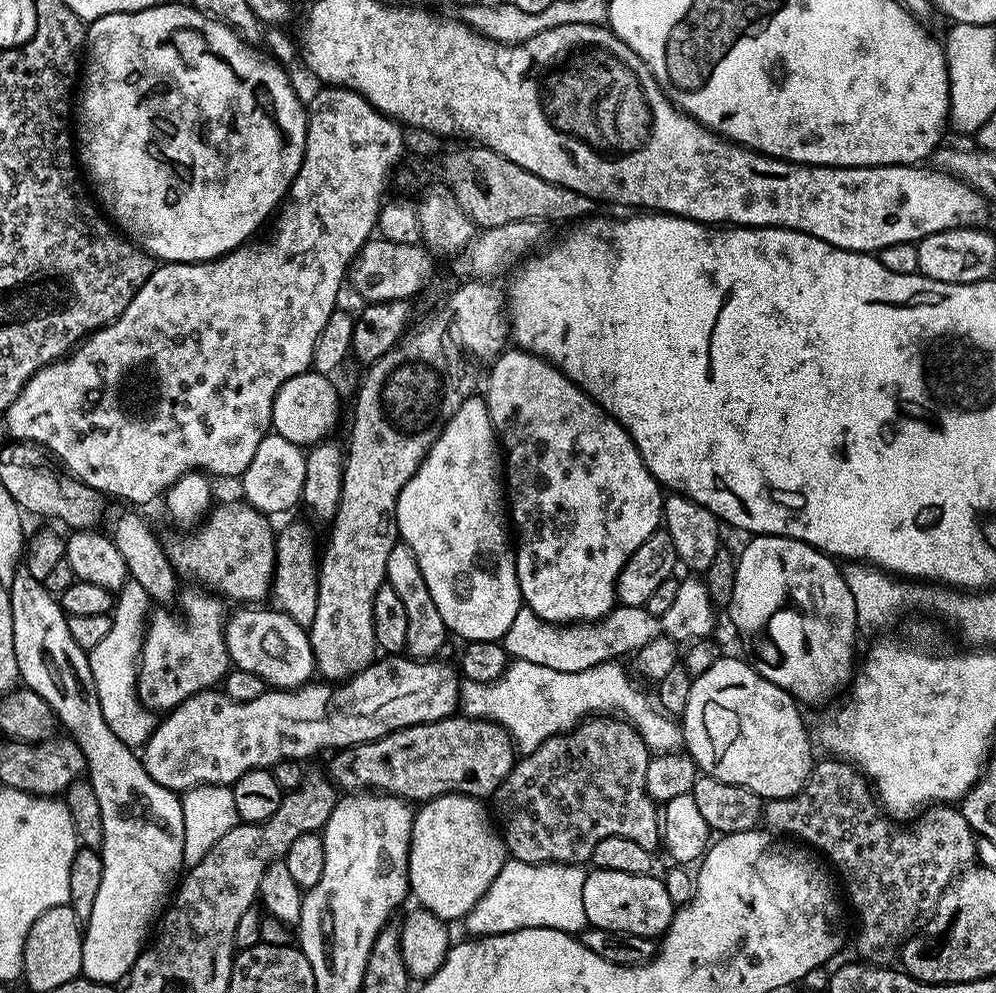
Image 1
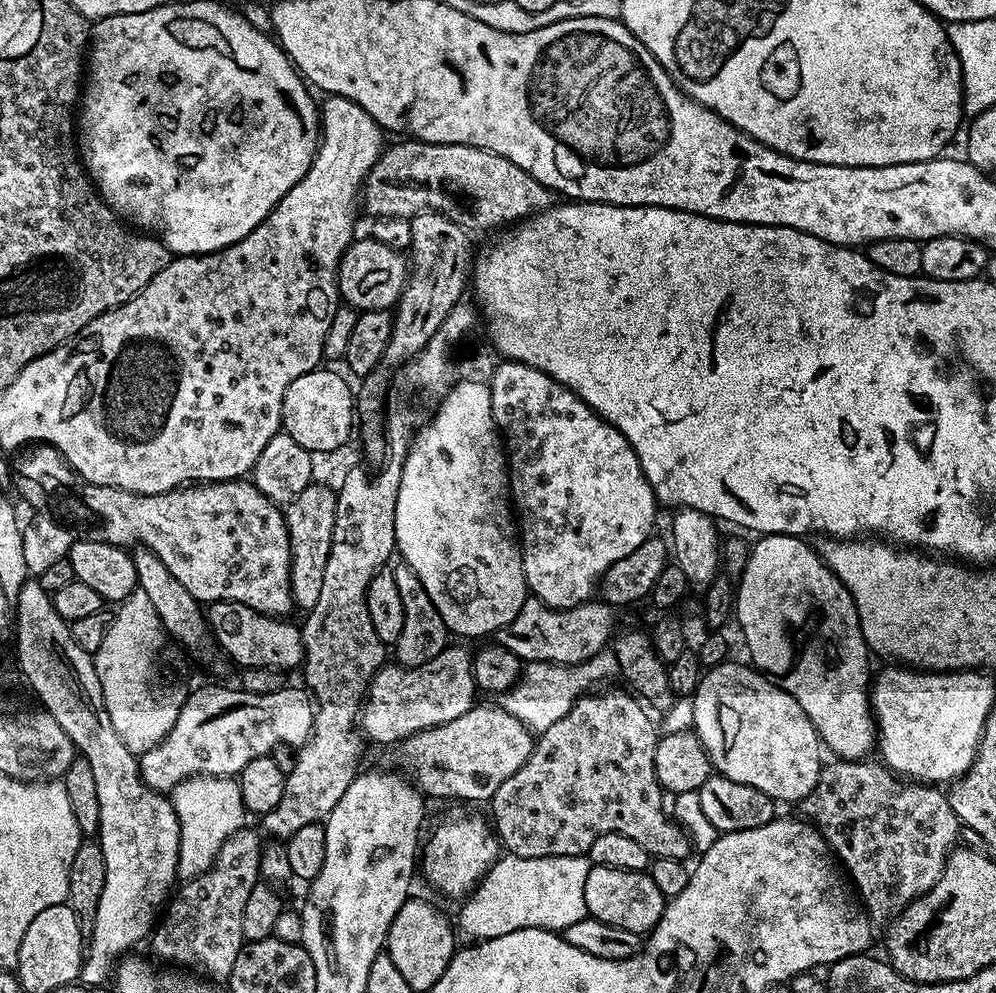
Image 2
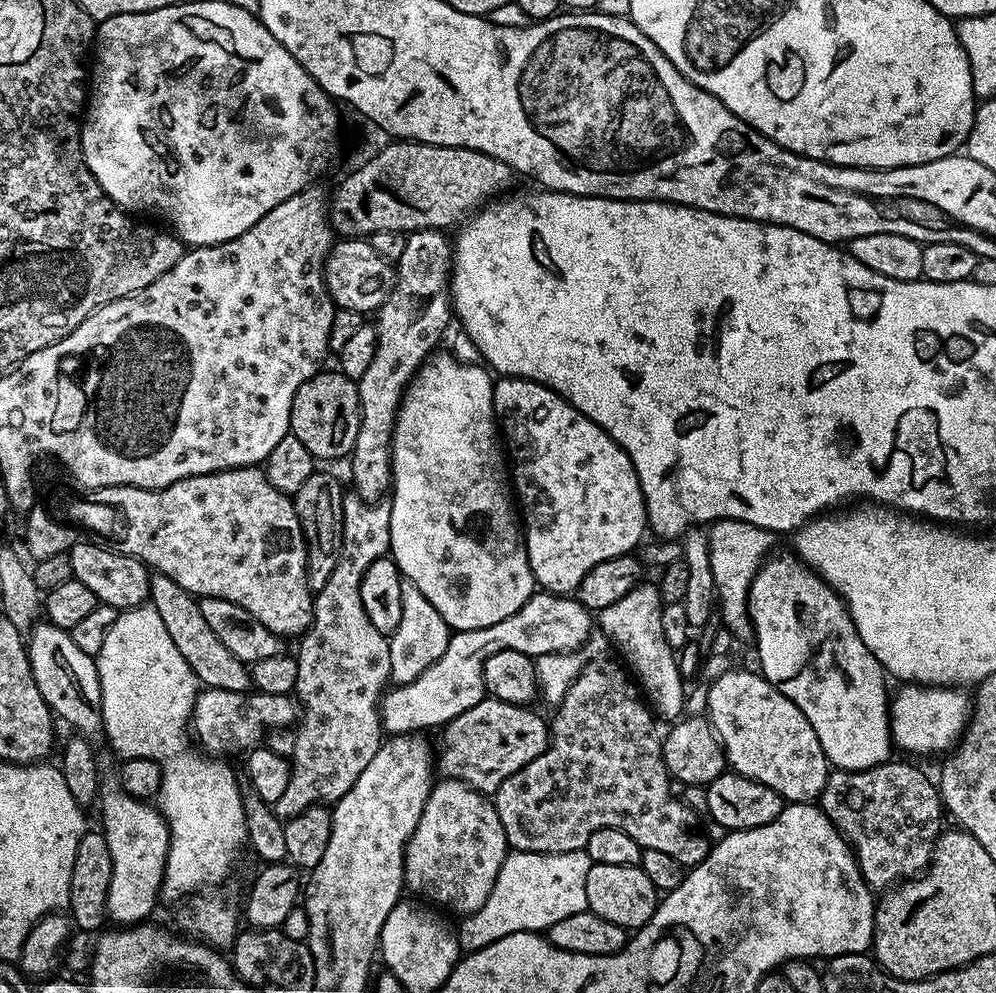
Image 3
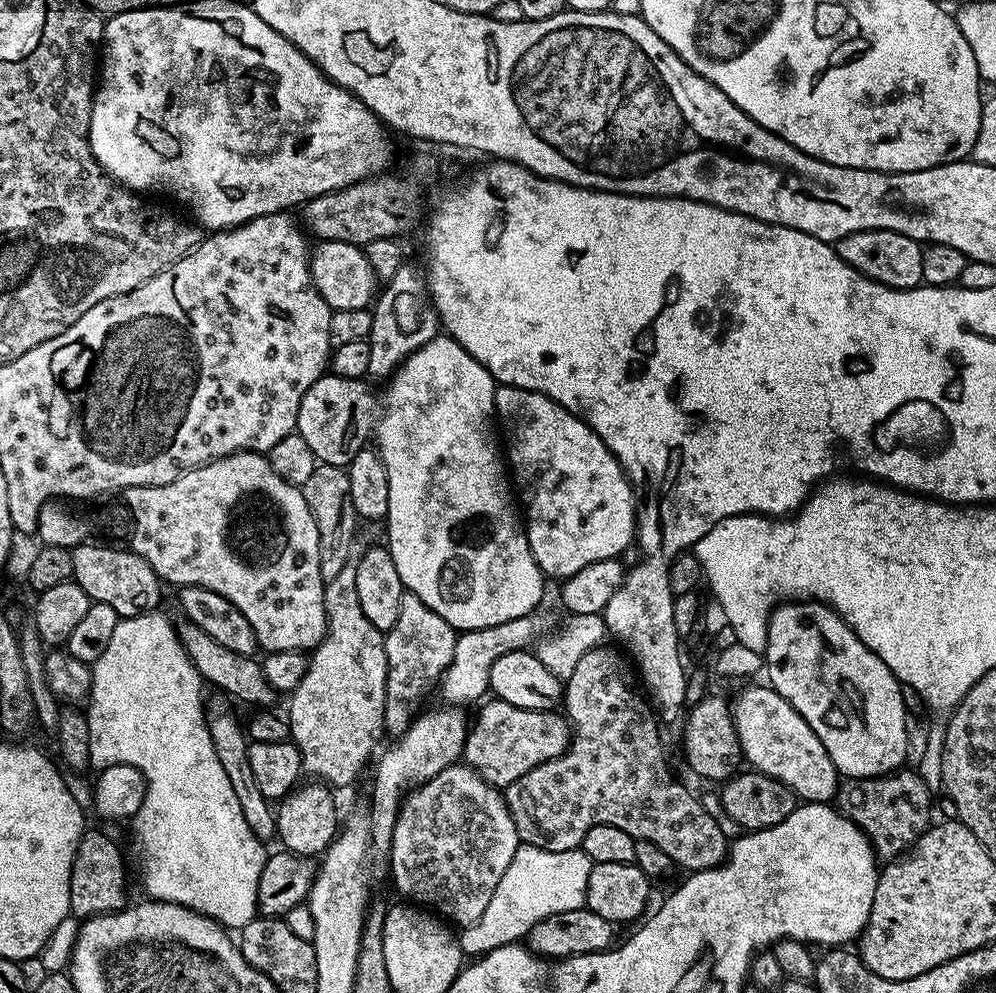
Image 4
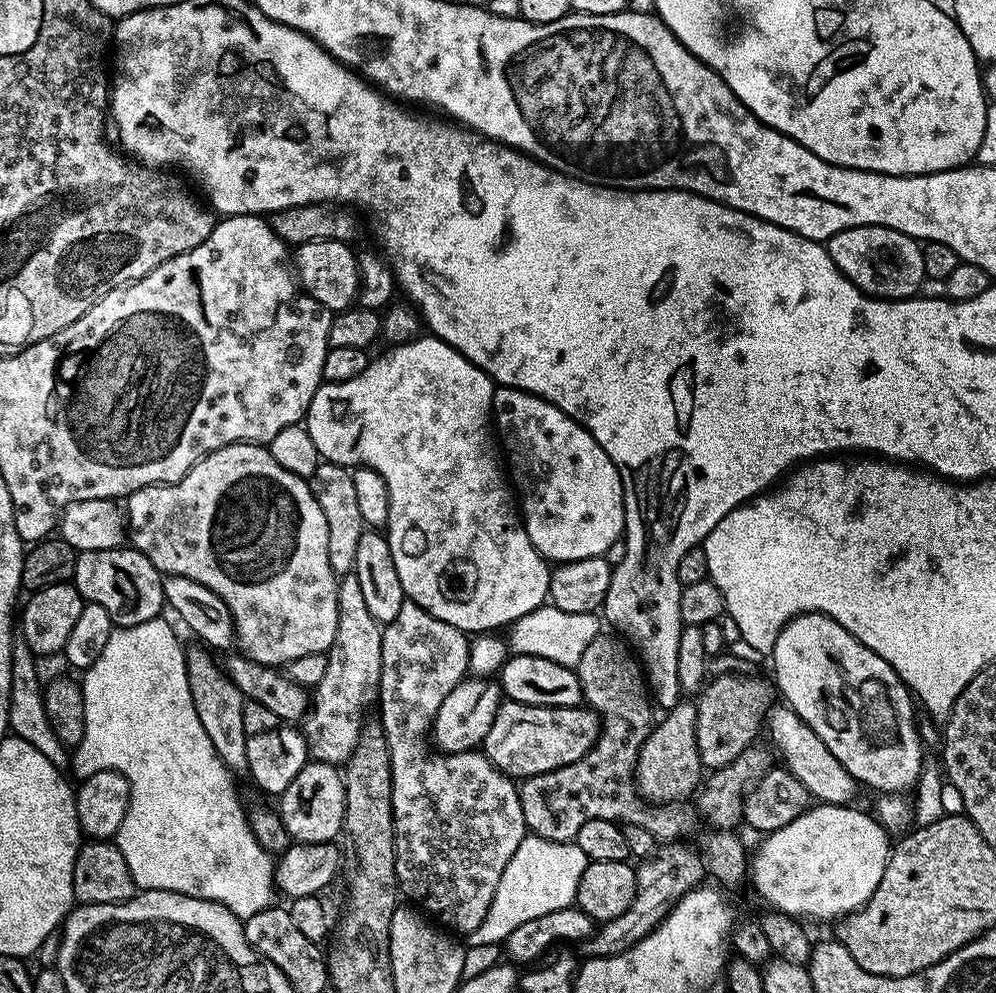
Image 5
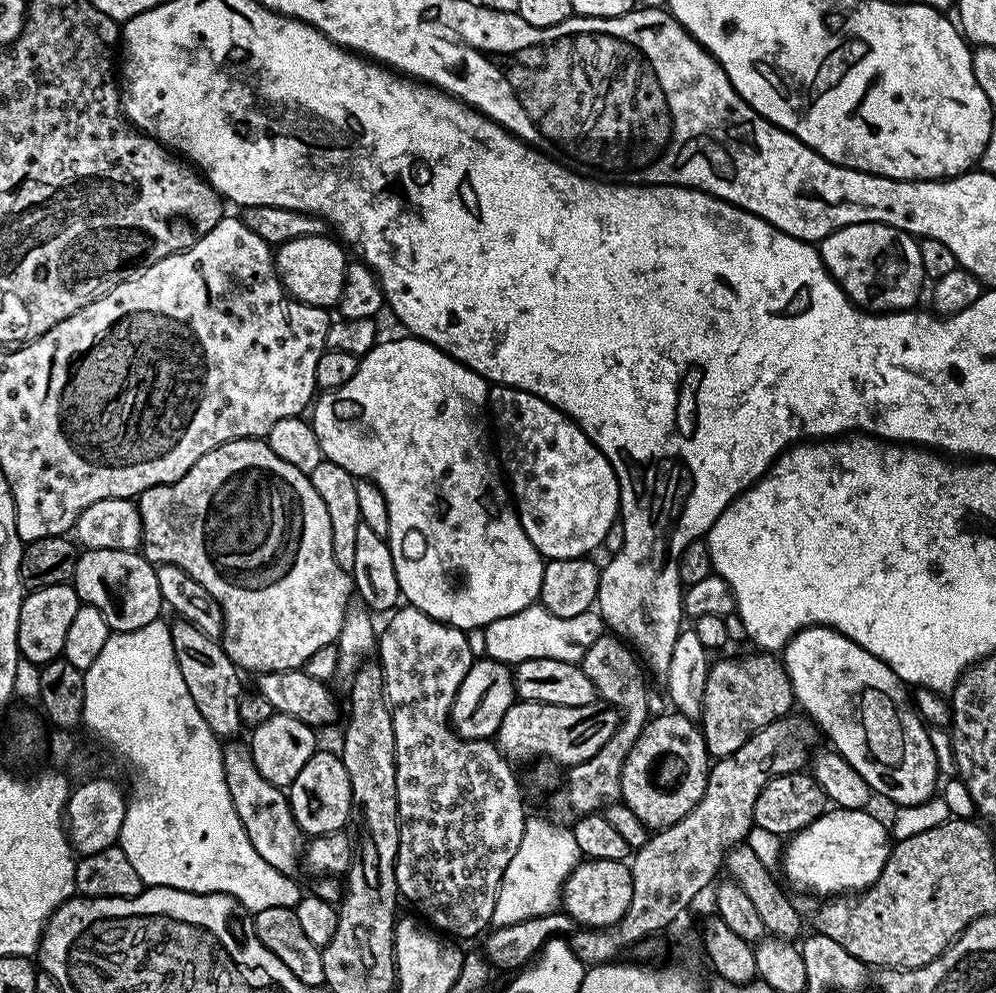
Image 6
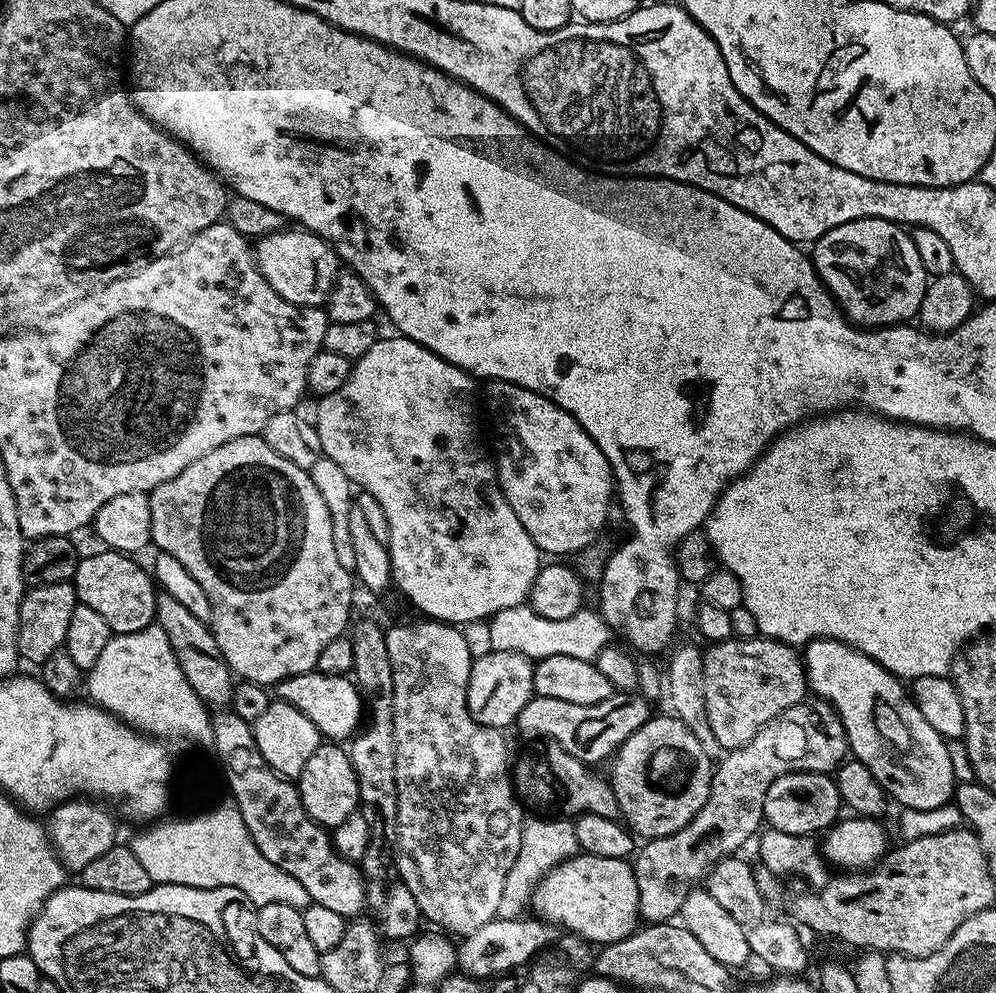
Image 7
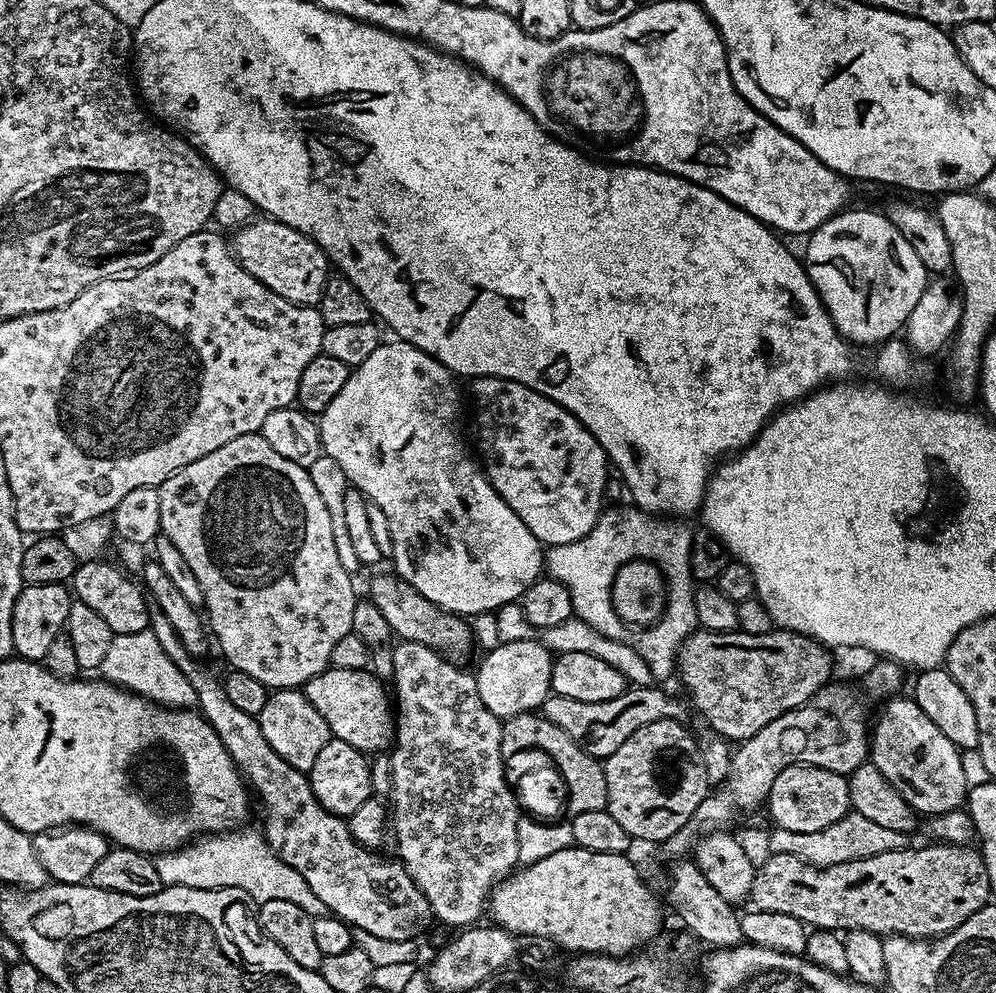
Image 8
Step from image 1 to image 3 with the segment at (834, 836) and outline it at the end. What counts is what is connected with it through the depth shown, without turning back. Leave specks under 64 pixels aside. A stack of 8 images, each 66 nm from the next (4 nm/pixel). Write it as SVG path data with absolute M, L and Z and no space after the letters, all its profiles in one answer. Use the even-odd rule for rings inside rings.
M896 759L857 772L829 771L826 786L818 797L818 806L847 840L864 881L873 890L888 890L905 878L921 875L932 862L932 849L942 831L940 823L946 820L946 809L937 781L933 777L931 780L922 769Z

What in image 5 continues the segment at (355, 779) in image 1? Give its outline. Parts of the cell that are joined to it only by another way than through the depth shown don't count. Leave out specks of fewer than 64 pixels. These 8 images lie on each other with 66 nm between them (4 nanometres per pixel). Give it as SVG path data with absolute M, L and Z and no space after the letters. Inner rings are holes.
M505 699L494 714L482 751L486 759L505 776L527 778L578 762L578 758L594 746L599 733L600 716L587 706L551 708Z

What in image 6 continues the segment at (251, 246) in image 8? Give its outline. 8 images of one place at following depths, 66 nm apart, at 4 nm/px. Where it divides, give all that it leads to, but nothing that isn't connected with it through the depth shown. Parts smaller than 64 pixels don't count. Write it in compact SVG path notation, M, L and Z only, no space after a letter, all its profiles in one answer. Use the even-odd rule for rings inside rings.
M328 234L294 238L275 249L276 274L283 282L288 295L299 300L301 304L335 309L340 303L342 282L346 278L346 266L350 262L349 257L344 257L343 251L345 252L345 249Z

